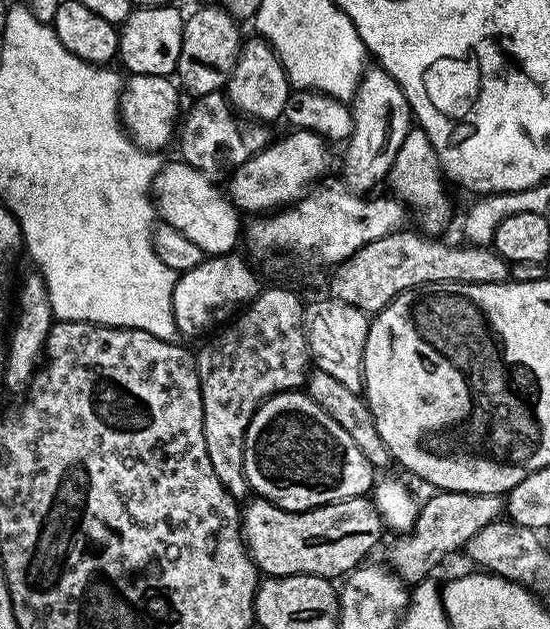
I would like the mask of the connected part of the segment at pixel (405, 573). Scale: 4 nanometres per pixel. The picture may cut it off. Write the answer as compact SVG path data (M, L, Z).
M437 491L428 501L420 504L414 526L408 532L397 535L388 552L387 563L401 580L415 586L433 575L436 567L451 552L463 549L491 520L501 519L506 508L503 495L474 494L473 492Z

